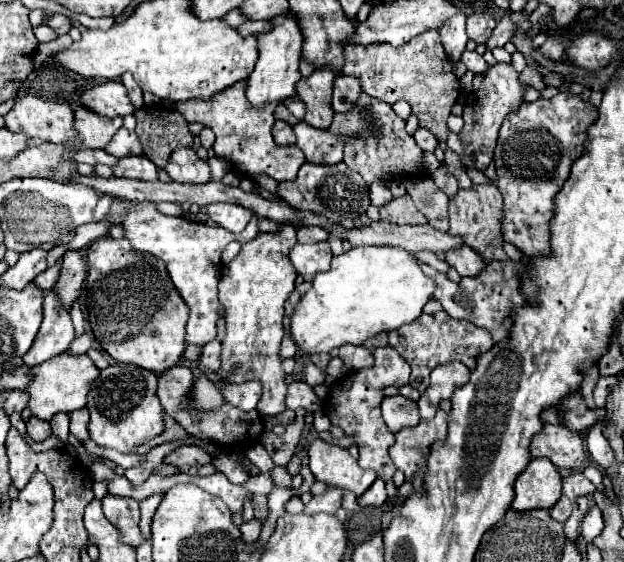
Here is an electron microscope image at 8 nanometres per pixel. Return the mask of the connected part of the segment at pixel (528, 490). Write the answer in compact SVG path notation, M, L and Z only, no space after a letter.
M534 458L516 480L516 498L512 508L516 512L552 508L562 494L562 476L546 458Z

